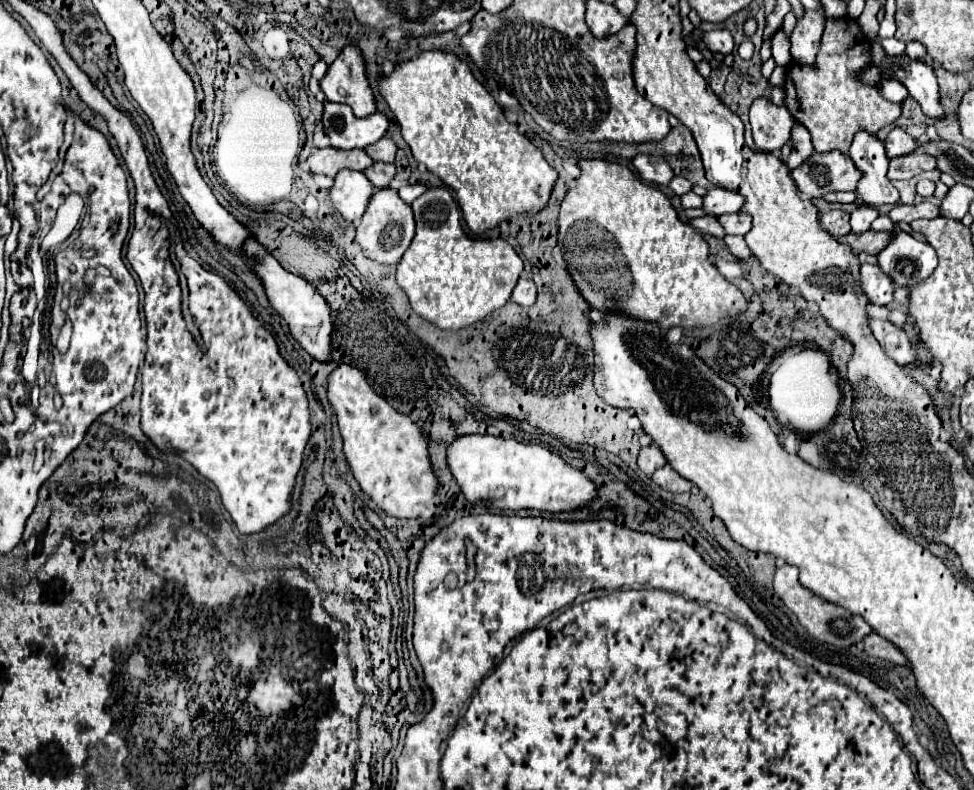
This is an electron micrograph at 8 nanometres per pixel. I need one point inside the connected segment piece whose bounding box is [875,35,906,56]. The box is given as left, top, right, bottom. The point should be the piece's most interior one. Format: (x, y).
(893, 47)

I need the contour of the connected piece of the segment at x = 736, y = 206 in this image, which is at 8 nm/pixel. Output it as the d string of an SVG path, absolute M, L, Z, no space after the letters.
M721 187L709 189L709 193L703 197L703 209L715 217L723 213L735 213L743 207L743 203L745 203L745 197Z

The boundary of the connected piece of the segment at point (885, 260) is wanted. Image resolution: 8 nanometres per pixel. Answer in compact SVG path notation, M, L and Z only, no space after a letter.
M897 231L893 241L877 257L883 271L891 275L899 287L911 287L923 281L937 267L935 249L903 231Z

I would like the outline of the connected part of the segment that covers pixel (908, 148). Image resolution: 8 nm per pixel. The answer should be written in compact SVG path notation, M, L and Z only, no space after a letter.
M895 127L885 141L885 149L887 149L887 157L895 159L895 157L903 157L909 155L917 149L917 143L913 137L909 137L901 127Z

